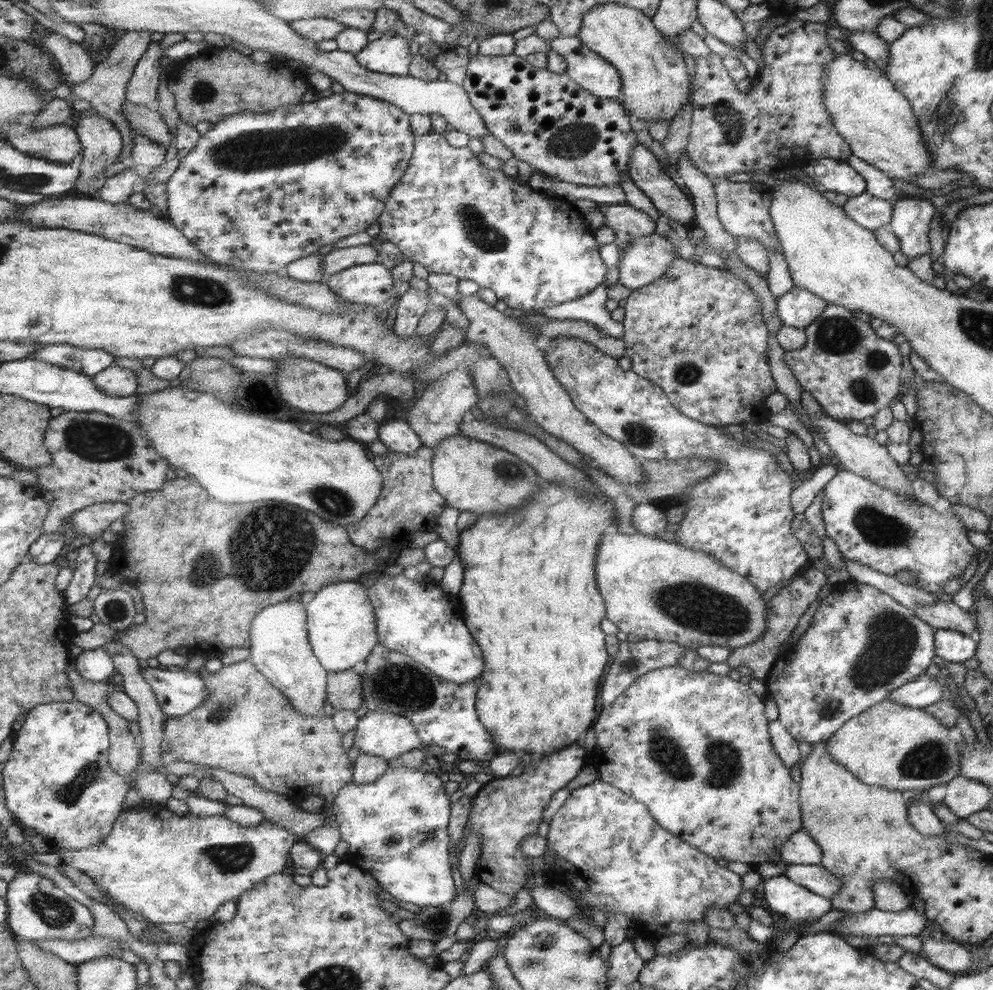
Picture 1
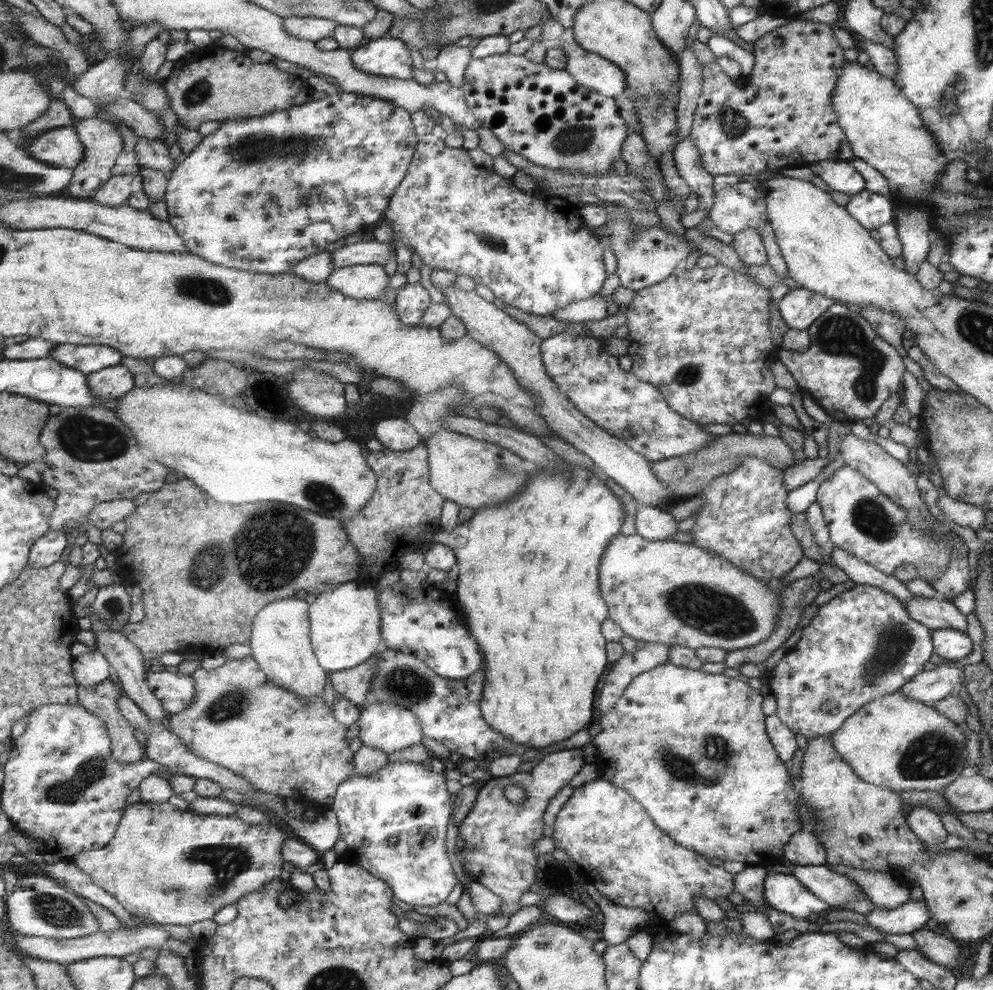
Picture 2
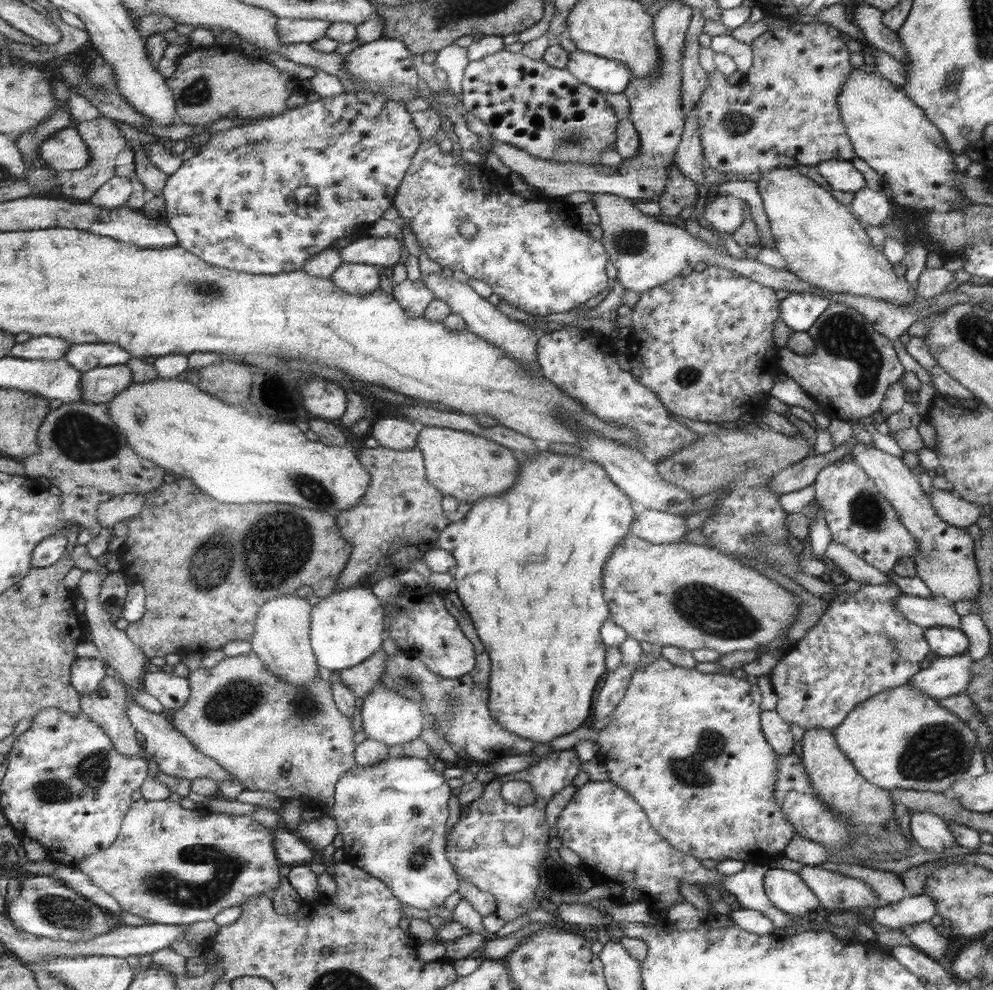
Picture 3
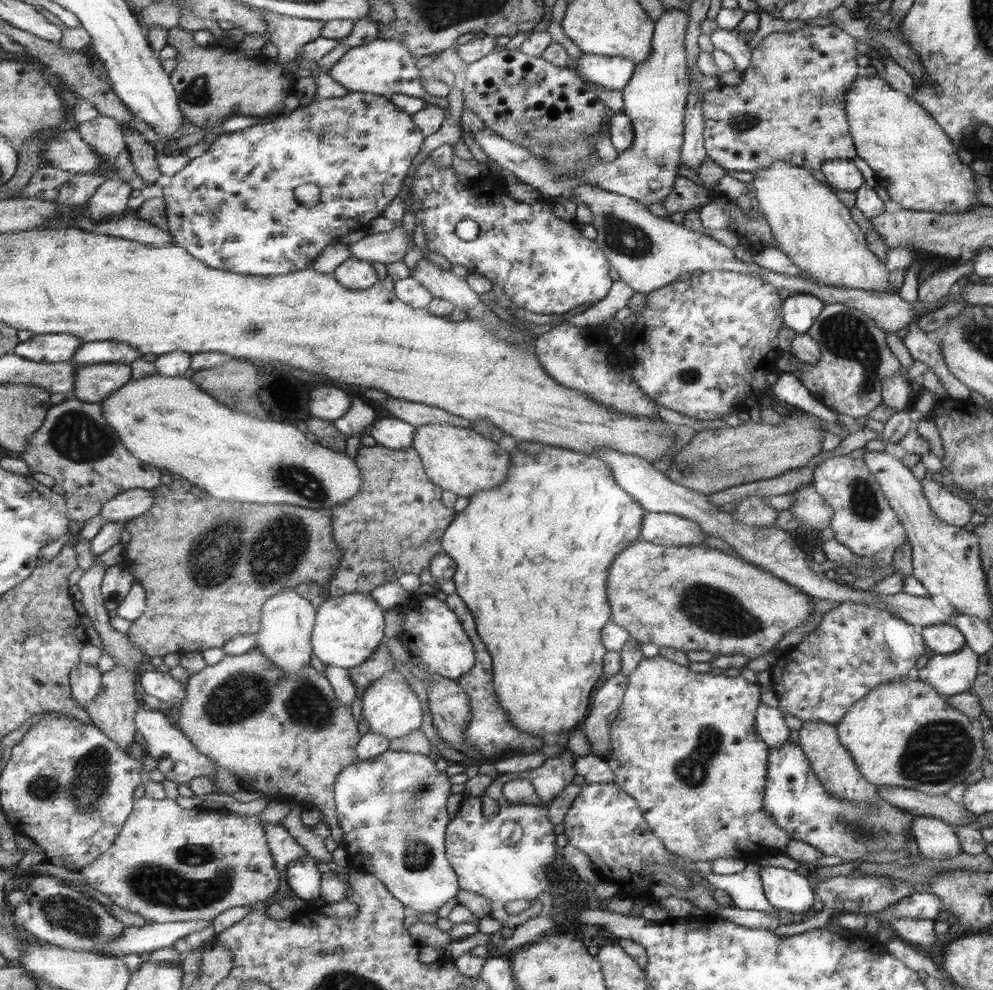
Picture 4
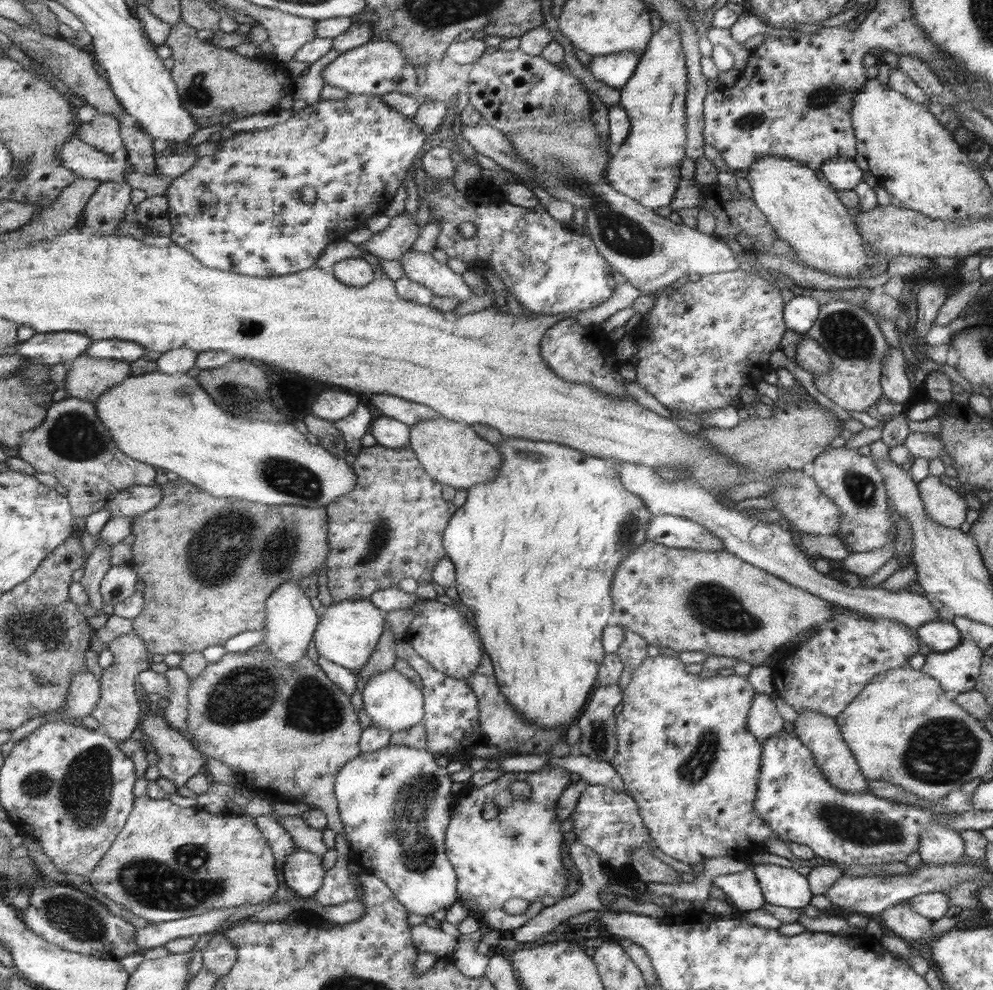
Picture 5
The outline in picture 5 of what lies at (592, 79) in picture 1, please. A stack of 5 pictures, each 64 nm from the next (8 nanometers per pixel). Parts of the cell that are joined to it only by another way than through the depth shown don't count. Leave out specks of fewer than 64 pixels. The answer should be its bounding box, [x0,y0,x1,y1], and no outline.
[587,50,641,90]

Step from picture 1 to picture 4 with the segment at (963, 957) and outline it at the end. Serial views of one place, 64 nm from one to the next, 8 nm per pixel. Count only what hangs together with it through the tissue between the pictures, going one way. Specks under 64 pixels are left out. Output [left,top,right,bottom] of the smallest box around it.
[889,918,935,948]

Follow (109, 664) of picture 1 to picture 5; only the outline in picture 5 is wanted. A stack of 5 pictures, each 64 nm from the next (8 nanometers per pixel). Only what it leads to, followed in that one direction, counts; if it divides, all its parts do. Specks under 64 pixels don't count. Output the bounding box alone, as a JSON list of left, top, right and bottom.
[57,672,103,722]

